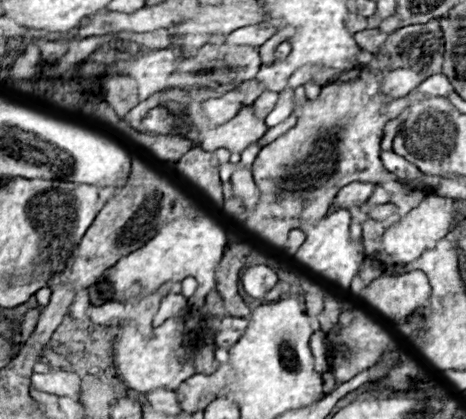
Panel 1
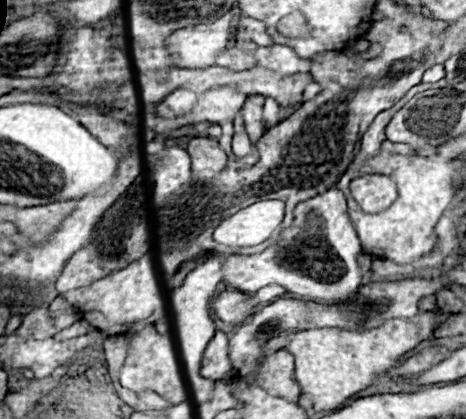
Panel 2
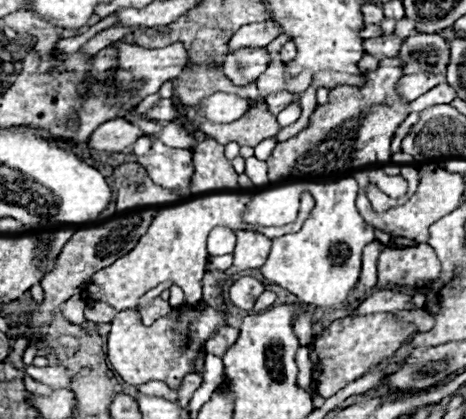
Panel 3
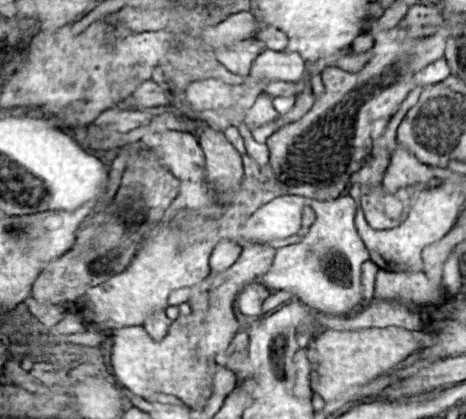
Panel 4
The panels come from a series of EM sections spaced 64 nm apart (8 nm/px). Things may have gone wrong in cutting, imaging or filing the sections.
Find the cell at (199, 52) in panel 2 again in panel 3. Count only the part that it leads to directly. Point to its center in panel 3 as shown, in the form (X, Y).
(257, 35)

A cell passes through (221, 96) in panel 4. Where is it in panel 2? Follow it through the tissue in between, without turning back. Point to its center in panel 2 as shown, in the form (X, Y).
(178, 104)

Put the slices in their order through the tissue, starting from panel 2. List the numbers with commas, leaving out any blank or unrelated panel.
2, 4, 3, 1

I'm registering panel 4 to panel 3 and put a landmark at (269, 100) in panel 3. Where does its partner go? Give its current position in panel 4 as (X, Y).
(263, 86)

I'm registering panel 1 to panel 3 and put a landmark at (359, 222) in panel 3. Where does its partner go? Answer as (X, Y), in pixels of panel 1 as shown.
(350, 251)

